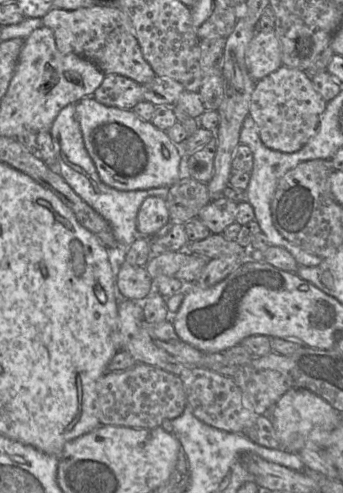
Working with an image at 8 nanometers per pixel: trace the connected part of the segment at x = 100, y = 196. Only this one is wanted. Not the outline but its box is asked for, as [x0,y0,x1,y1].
[50,103,169,247]

